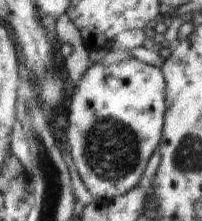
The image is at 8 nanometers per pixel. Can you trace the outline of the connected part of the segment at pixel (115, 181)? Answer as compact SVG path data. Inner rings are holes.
M131 56L107 66L90 64L75 85L69 99L69 119L65 135L81 181L95 202L105 205L112 198L122 196L135 186L145 183L143 172L163 133L166 81L161 69Z

